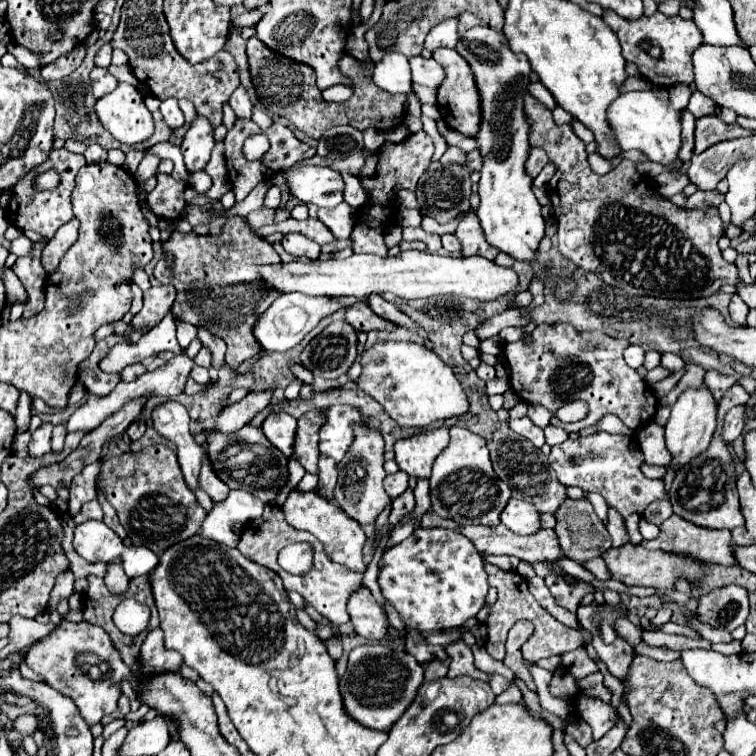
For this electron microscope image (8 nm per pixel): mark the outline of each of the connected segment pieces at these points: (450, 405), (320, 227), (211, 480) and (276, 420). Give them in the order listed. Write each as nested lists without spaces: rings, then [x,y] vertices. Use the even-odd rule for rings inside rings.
[[[376,342],[360,356],[362,374],[356,384],[370,394],[400,426],[428,426],[468,410],[464,388],[430,348],[416,342]]]
[[[288,218],[284,222],[278,222],[278,224],[272,224],[264,226],[258,229],[253,229],[258,236],[267,238],[273,234],[290,234],[290,232],[300,232],[304,234],[306,238],[318,242],[320,246],[332,242],[332,234],[328,234],[328,228],[318,220],[318,218],[306,218],[306,220],[294,220],[294,218]]]
[[[208,454],[204,456],[202,470],[200,470],[200,476],[198,476],[198,484],[200,484],[200,488],[202,488],[202,490],[204,490],[204,492],[214,500],[214,502],[224,500],[224,498],[228,496],[228,492],[230,492],[228,484],[226,484],[226,482],[222,482],[222,480],[218,478],[218,474],[214,472],[212,462],[210,462]]]
[[[286,412],[270,414],[262,422],[262,432],[282,454],[288,454],[288,456],[292,454],[292,438],[296,434],[296,418],[292,418]]]

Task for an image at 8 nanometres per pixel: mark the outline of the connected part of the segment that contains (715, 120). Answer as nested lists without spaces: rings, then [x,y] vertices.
[[[716,114],[712,116],[702,116],[696,120],[696,146],[694,146],[694,154],[704,152],[706,148],[710,148],[712,144],[724,142],[726,138],[740,138],[740,136],[748,136],[752,134],[746,128],[740,128],[738,124],[726,124],[722,122]]]

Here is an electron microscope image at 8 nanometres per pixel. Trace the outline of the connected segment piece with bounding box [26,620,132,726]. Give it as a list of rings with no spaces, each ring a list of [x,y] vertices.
[[[64,620],[56,630],[30,646],[26,654],[26,666],[56,690],[70,696],[90,726],[98,724],[102,716],[112,714],[118,708],[118,698],[122,696],[120,682],[126,680],[126,676],[132,676],[108,632],[88,622],[76,624],[68,620]]]

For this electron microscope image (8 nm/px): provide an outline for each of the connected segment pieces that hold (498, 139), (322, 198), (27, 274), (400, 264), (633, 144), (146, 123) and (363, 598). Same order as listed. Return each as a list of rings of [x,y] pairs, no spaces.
[[[474,26],[470,30],[466,30],[458,44],[456,44],[458,54],[470,64],[474,78],[476,78],[476,88],[480,94],[480,114],[482,114],[482,122],[480,122],[480,130],[474,136],[478,150],[484,158],[484,166],[480,170],[482,178],[478,182],[478,194],[480,194],[480,206],[476,210],[480,224],[484,228],[486,240],[496,246],[498,250],[514,256],[516,260],[532,260],[536,256],[536,248],[538,242],[544,236],[544,218],[542,218],[542,206],[536,200],[534,192],[532,192],[532,178],[526,172],[526,160],[530,154],[530,124],[526,120],[526,112],[524,112],[524,98],[528,94],[528,86],[530,86],[530,74],[532,68],[528,64],[528,58],[524,54],[514,54],[508,46],[508,40],[504,38],[502,32],[496,32],[488,26]]]
[[[302,166],[286,178],[290,192],[304,204],[334,208],[344,202],[342,174],[328,166]]]
[[[34,244],[34,250],[30,256],[22,256],[16,260],[12,270],[24,284],[28,292],[28,304],[24,310],[24,318],[36,316],[44,308],[44,290],[46,290],[46,272],[40,264],[40,252],[44,244]]]
[[[406,250],[398,256],[354,254],[346,260],[314,260],[314,262],[280,262],[258,266],[262,282],[280,294],[300,292],[308,296],[354,296],[394,294],[400,298],[430,298],[440,294],[458,294],[482,302],[498,300],[518,286],[514,268],[498,266],[482,256],[442,256],[418,250]]]
[[[676,84],[672,86],[672,106],[658,100],[650,90],[640,92],[626,92],[620,94],[608,108],[606,118],[614,132],[614,136],[620,142],[622,150],[642,150],[652,162],[670,164],[678,158],[680,150],[680,112],[686,108],[688,98],[692,94],[692,88],[688,84]]]
[[[120,82],[118,88],[114,92],[106,94],[104,98],[100,98],[94,108],[96,108],[96,116],[102,122],[102,126],[122,144],[138,144],[142,140],[150,138],[154,132],[154,120],[144,104],[144,96],[132,84]]]
[[[366,586],[354,590],[352,598],[348,598],[348,614],[356,634],[368,640],[382,640],[386,636],[386,616]]]

